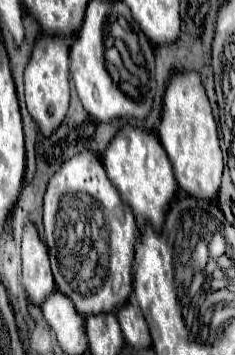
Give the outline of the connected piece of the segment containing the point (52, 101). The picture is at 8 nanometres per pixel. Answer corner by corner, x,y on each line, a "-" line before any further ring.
38,38
24,72
26,106
44,136
50,136
64,120
70,106
70,72
68,72
68,46
58,38

